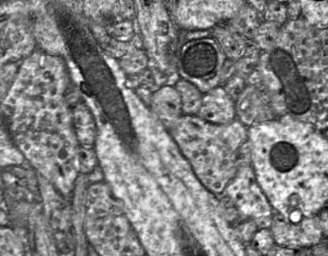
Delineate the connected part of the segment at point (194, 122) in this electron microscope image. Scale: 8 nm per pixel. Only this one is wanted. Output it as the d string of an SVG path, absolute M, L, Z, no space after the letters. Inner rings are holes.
M182 115L168 131L204 187L218 199L225 195L225 187L237 173L236 151L248 140L248 127L237 118L222 125L207 122L196 115Z

